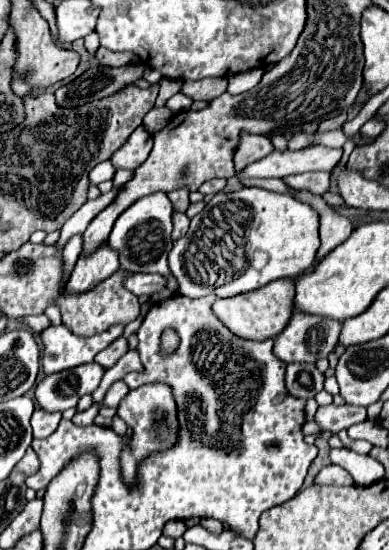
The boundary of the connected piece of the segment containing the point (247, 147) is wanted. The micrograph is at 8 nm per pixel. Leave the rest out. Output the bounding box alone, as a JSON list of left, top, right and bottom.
[234,133,274,175]

